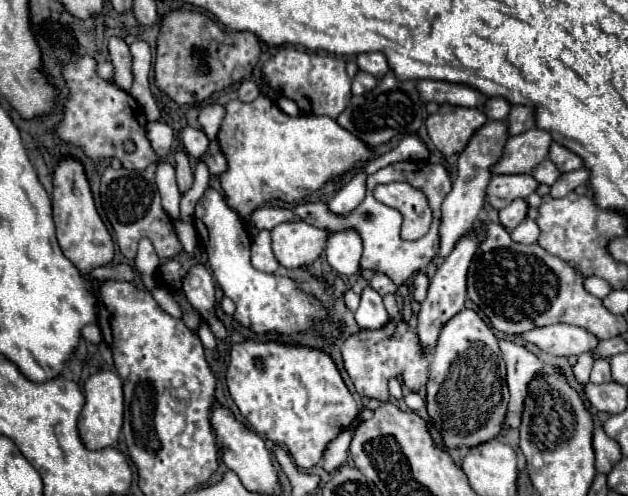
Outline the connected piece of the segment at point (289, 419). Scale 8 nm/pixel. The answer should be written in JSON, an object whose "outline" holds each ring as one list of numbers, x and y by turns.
{"outline":[[268,341,238,343,230,351,226,383,230,389,230,397,238,405,238,409,240,409,242,417,248,421,248,425,260,437,266,437,278,445,284,445,290,451,290,455,294,457,296,467,302,467,306,471,320,463,326,445,334,437,338,437,344,429,348,429,360,413,352,393,348,391,346,383,340,377,340,371,336,369,334,361,318,349,286,347,286,345,268,343]]}

